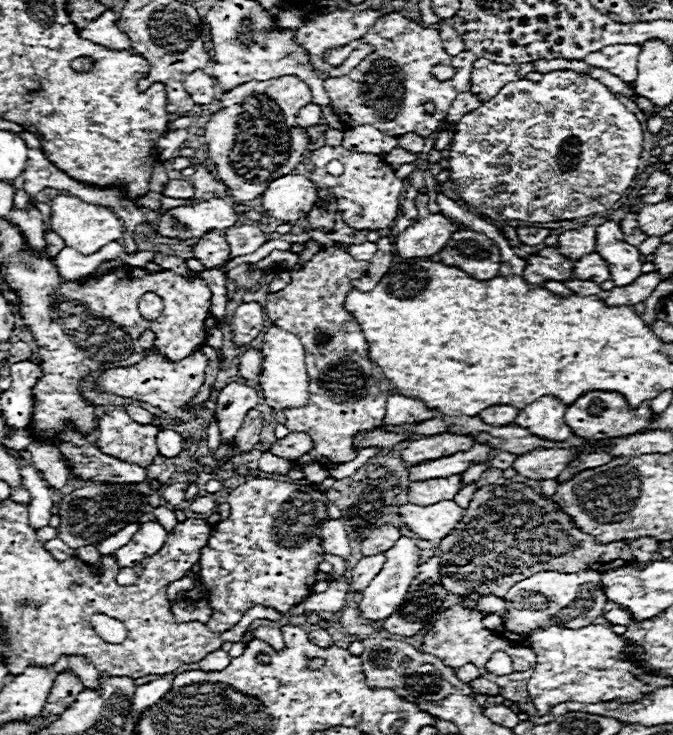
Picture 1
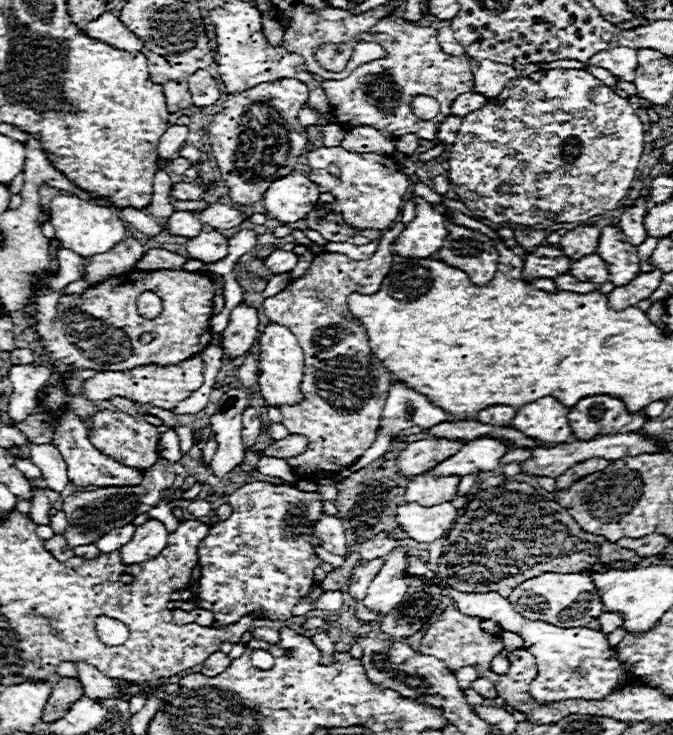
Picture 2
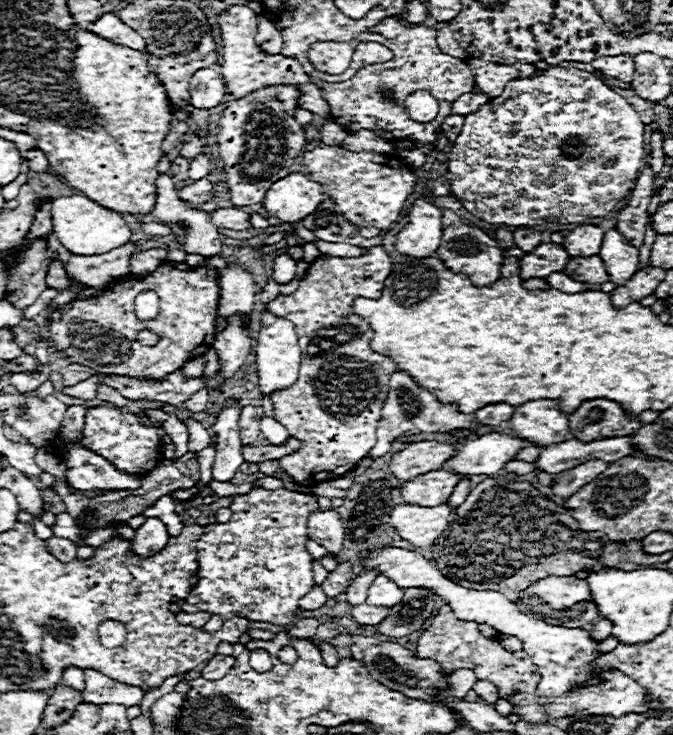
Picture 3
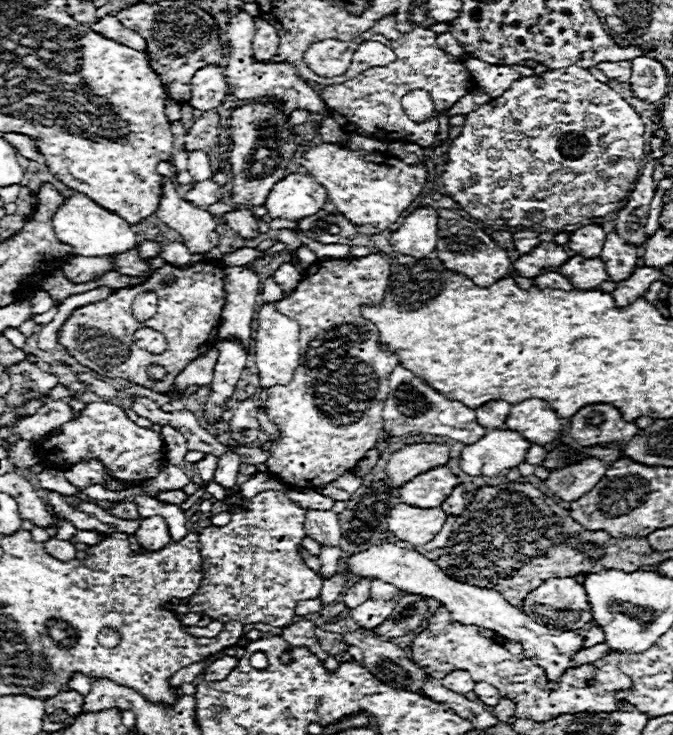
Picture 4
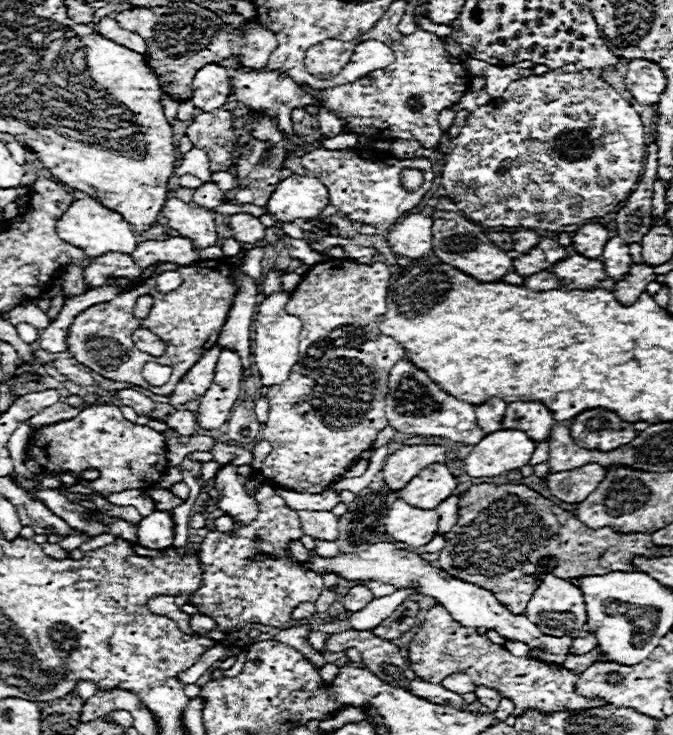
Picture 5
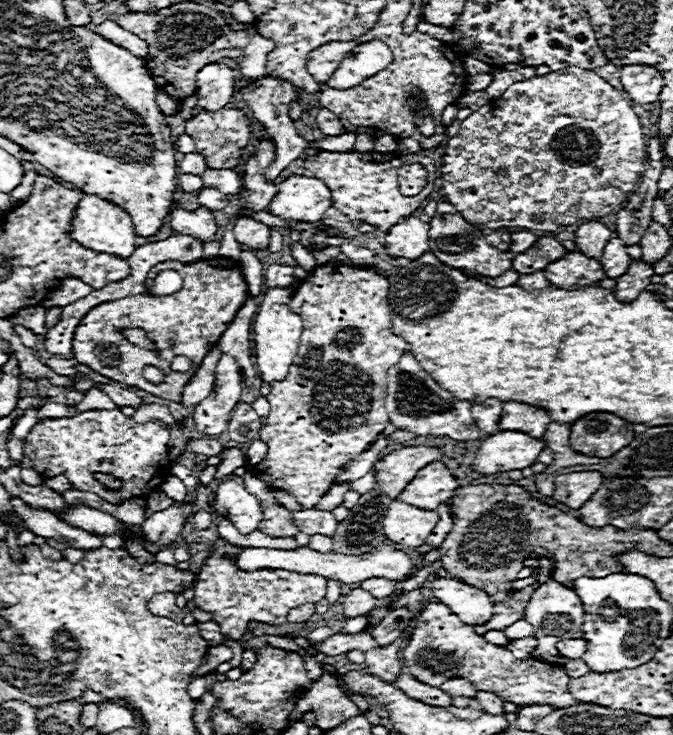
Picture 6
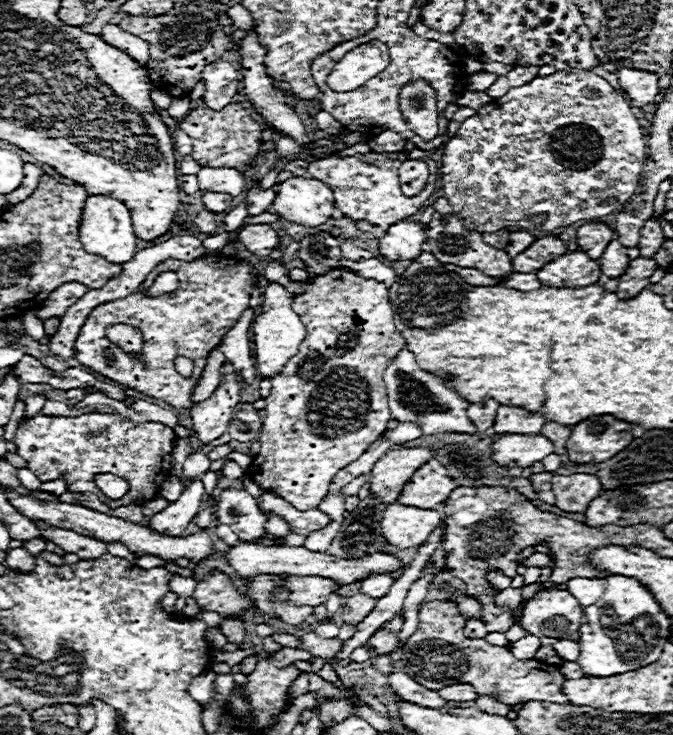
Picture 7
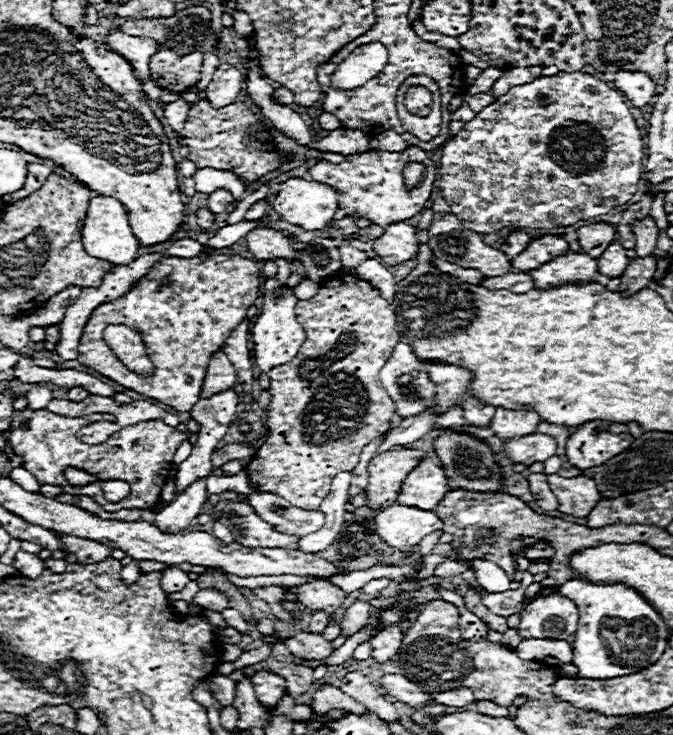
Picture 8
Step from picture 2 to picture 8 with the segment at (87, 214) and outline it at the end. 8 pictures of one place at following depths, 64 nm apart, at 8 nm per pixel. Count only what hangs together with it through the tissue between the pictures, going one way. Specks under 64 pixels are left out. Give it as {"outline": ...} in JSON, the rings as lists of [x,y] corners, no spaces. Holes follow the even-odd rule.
{"outline":[[[94,196],[90,200],[82,240],[88,254],[96,258],[104,258],[112,264],[130,264],[136,258],[136,252],[140,248],[138,238],[132,234],[132,228],[128,224],[124,206],[116,198],[110,198],[110,196]]]}

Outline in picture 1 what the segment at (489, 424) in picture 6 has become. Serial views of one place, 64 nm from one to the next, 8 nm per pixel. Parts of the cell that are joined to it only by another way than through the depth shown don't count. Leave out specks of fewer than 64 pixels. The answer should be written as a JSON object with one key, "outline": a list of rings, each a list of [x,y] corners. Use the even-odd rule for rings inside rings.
{"outline":[[[506,404],[486,408],[484,412],[478,414],[478,418],[484,420],[486,424],[512,424],[516,416],[518,416],[518,410],[512,406],[506,406]]]}

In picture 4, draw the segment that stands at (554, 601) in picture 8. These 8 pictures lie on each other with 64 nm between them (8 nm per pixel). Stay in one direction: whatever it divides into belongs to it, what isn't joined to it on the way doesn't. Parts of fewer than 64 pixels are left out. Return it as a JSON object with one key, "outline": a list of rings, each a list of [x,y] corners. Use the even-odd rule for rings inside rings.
{"outline":[[[574,578],[544,580],[536,590],[532,590],[526,596],[524,612],[534,614],[536,606],[548,606],[550,610],[556,610],[556,612],[574,612],[580,618],[576,624],[574,624],[574,618],[554,618],[548,622],[548,626],[554,626],[554,628],[566,628],[566,630],[584,628],[592,620],[584,586],[578,584]]]}

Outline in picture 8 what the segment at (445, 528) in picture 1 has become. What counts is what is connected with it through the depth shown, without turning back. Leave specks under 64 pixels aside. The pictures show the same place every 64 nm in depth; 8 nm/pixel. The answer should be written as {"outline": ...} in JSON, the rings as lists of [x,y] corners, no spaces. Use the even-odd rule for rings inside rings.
{"outline":[[[392,504],[376,514],[374,526],[376,526],[376,534],[388,546],[402,552],[410,546],[416,546],[426,534],[434,530],[442,530],[444,524],[430,510]]]}

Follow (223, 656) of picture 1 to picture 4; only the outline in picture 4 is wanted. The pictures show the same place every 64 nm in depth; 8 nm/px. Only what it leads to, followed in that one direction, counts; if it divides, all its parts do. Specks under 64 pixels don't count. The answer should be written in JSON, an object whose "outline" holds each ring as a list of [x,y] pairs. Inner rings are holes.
{"outline":[[[232,656],[218,658],[204,670],[204,680],[222,680],[224,676],[228,676],[228,672],[232,672],[232,668],[236,664],[238,664],[238,660]]]}

